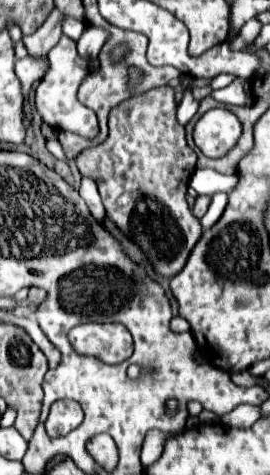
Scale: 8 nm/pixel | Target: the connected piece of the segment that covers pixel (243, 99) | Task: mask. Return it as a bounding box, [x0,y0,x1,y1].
[212,77,254,107]

